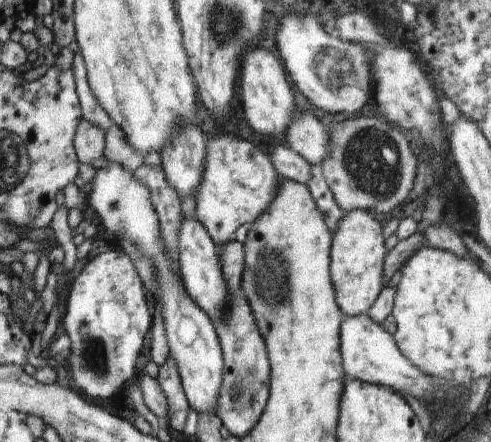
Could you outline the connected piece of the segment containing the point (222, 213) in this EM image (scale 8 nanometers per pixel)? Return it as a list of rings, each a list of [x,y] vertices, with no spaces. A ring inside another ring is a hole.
[[[206,135],[205,147],[206,154],[203,162],[201,183],[199,183],[195,197],[196,219],[203,224],[215,245],[220,246],[235,240],[235,231],[240,225],[256,220],[261,215],[261,212],[265,211],[270,201],[273,201],[278,194],[281,177],[270,164],[269,158],[264,152],[259,151],[249,141],[243,141],[239,137],[215,135],[215,137],[209,139]]]

